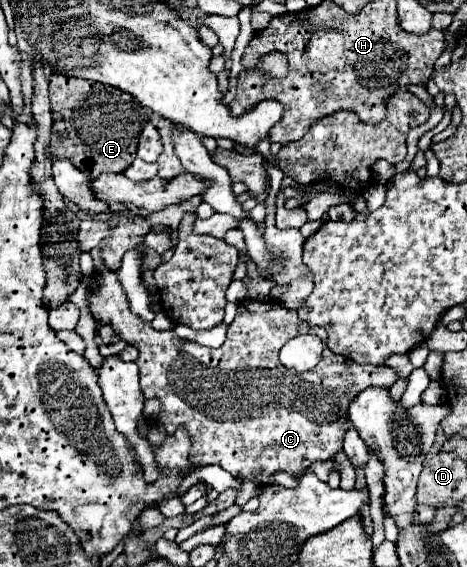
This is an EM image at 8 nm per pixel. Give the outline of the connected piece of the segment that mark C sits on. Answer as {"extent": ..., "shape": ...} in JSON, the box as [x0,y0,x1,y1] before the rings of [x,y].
{"extent":[91,271,399,485],"shape":[[[101,271],[99,289],[91,297],[91,311],[99,319],[99,323],[109,323],[115,333],[121,335],[121,339],[139,349],[139,359],[135,363],[139,367],[141,391],[145,397],[159,397],[159,421],[165,425],[167,433],[173,433],[179,425],[185,425],[189,429],[193,443],[193,465],[215,463],[231,475],[249,479],[257,485],[265,485],[267,477],[275,471],[297,475],[303,473],[317,459],[331,459],[343,447],[343,435],[347,431],[347,393],[355,395],[365,387],[389,389],[399,379],[397,371],[387,365],[345,365],[345,359],[331,349],[323,351],[321,363],[317,363],[311,371],[299,373],[293,369],[285,369],[279,363],[279,349],[285,345],[287,339],[303,333],[313,333],[327,341],[327,333],[321,327],[309,327],[297,317],[295,309],[285,309],[275,301],[241,301],[237,315],[229,325],[227,339],[219,349],[179,339],[177,335],[173,335],[173,331],[155,331],[147,321],[141,321],[137,315],[131,313],[129,301],[113,271]]]}

